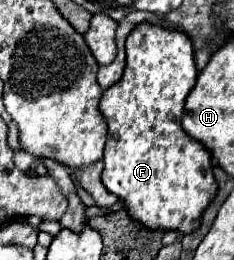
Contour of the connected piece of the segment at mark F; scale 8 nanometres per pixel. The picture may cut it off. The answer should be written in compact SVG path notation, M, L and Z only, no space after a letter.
M141 22L127 36L125 50L127 64L121 80L109 86L99 100L99 112L107 120L103 184L109 192L119 196L125 202L129 214L147 228L179 230L183 234L189 234L197 228L205 204L209 204L213 192L217 192L217 182L211 172L211 154L205 146L201 146L201 142L193 140L181 128L183 102L195 86L197 78L191 40L179 30Z

